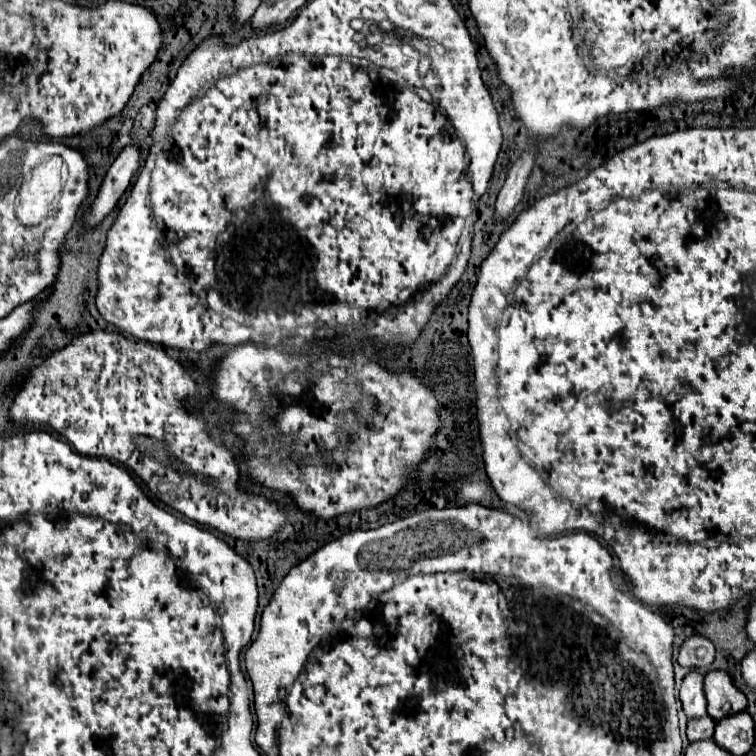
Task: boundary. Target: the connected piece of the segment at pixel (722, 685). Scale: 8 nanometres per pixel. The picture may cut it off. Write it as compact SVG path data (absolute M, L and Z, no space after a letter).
M708 671L704 677L704 693L708 701L708 715L720 721L726 715L746 709L746 695L736 687L734 679L726 671Z

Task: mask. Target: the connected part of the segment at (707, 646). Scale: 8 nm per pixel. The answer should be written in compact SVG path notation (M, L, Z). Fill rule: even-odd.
M692 635L680 645L678 663L688 669L706 669L714 661L714 645L708 637Z

